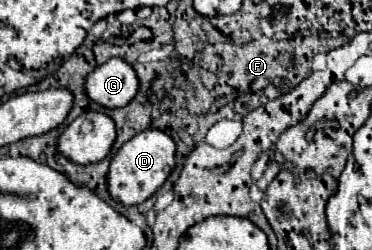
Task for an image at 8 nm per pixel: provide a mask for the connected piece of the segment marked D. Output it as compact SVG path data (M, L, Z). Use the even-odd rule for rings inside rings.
M144 130L144 132L136 134L114 154L114 158L110 162L108 176L106 176L110 198L124 206L142 204L164 184L164 180L172 172L174 152L176 152L176 146L174 146L172 138L168 138L168 134L164 134L160 130Z

